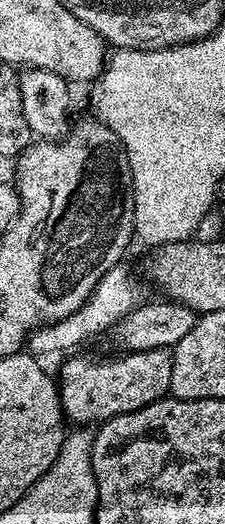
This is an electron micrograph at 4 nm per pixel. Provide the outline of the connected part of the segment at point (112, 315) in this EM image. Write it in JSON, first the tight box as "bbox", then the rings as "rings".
{"bbox":[27,265,139,357],"rings":[[[118,265],[113,267],[109,272],[104,275],[99,281],[99,285],[91,293],[91,297],[84,305],[81,306],[75,313],[71,313],[71,317],[61,319],[58,323],[51,323],[47,327],[41,327],[37,331],[34,331],[27,340],[27,347],[34,356],[42,357],[41,355],[53,355],[56,351],[69,351],[65,353],[73,353],[78,350],[77,347],[80,343],[85,343],[88,339],[93,338],[99,334],[100,331],[116,328],[117,322],[122,319],[129,311],[132,311],[134,307],[138,306],[139,299],[137,299],[137,283],[133,280],[131,272],[125,268],[125,265]]]}

